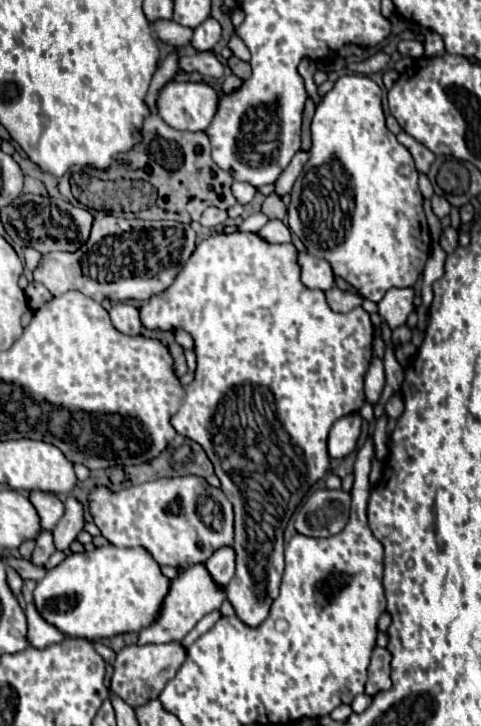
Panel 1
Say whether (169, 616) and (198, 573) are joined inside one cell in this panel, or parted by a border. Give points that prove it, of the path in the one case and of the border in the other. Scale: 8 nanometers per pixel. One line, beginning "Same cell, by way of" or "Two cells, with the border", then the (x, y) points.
Same cell, by way of (180, 598)

